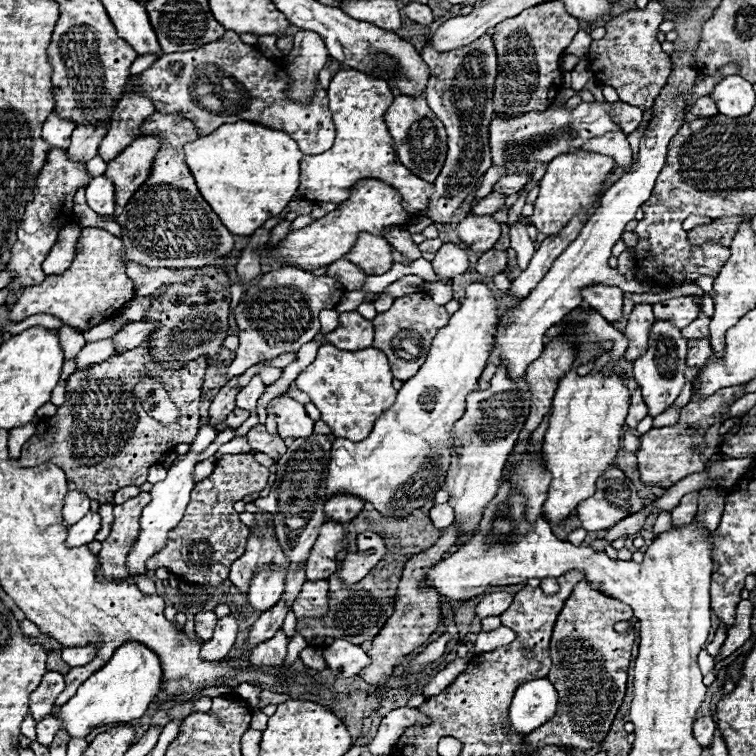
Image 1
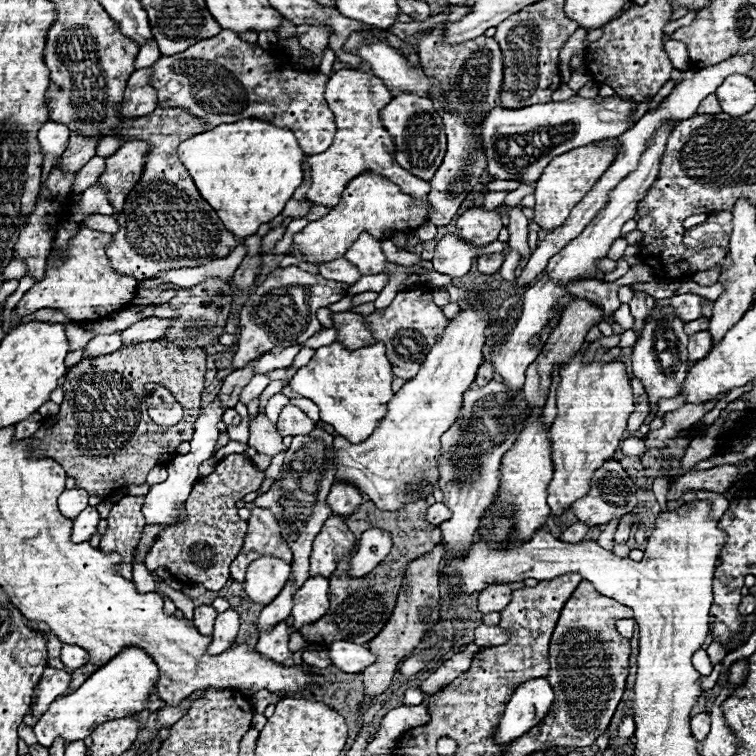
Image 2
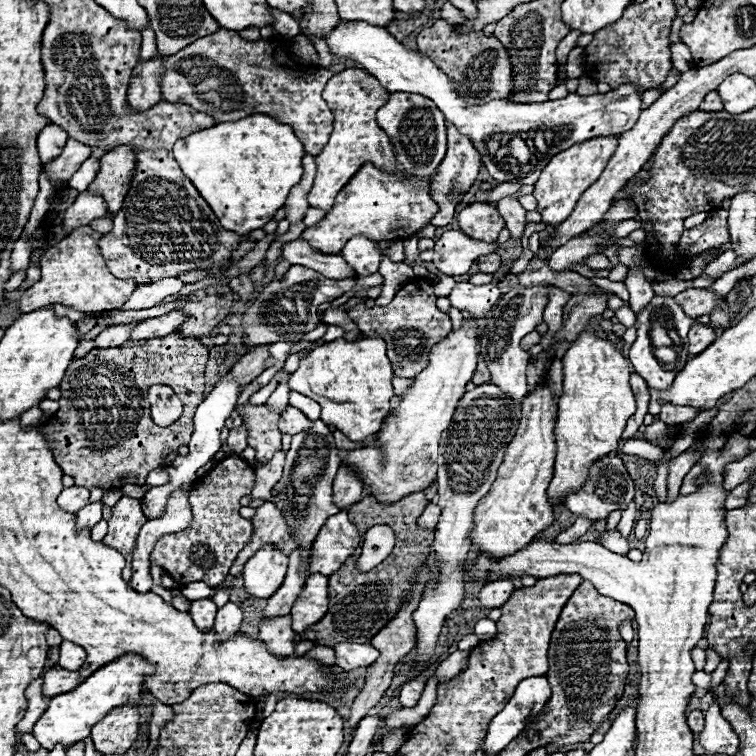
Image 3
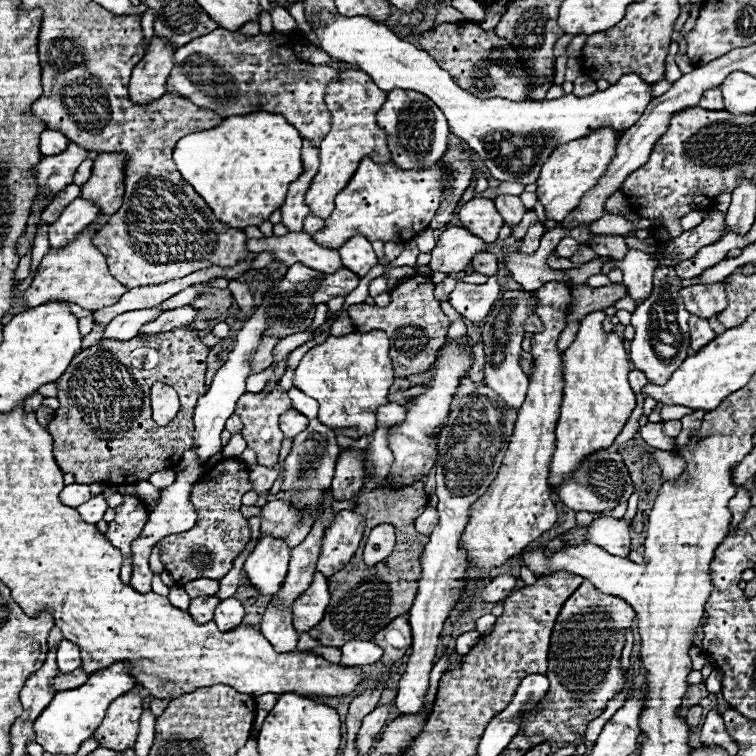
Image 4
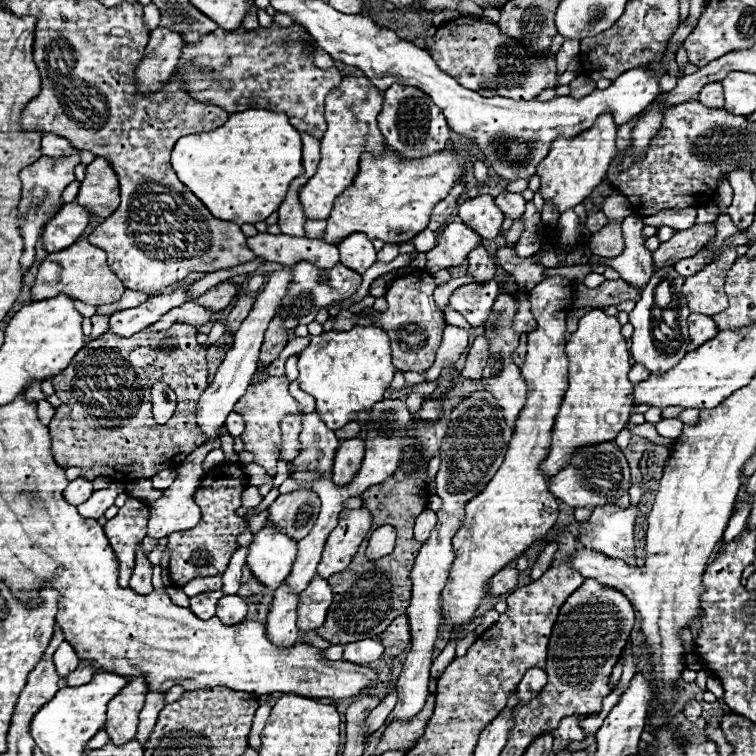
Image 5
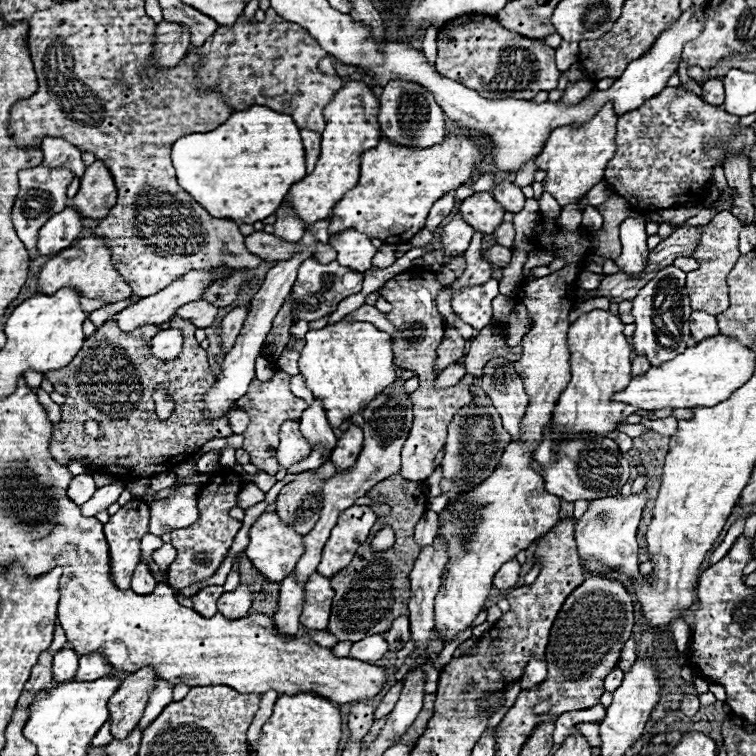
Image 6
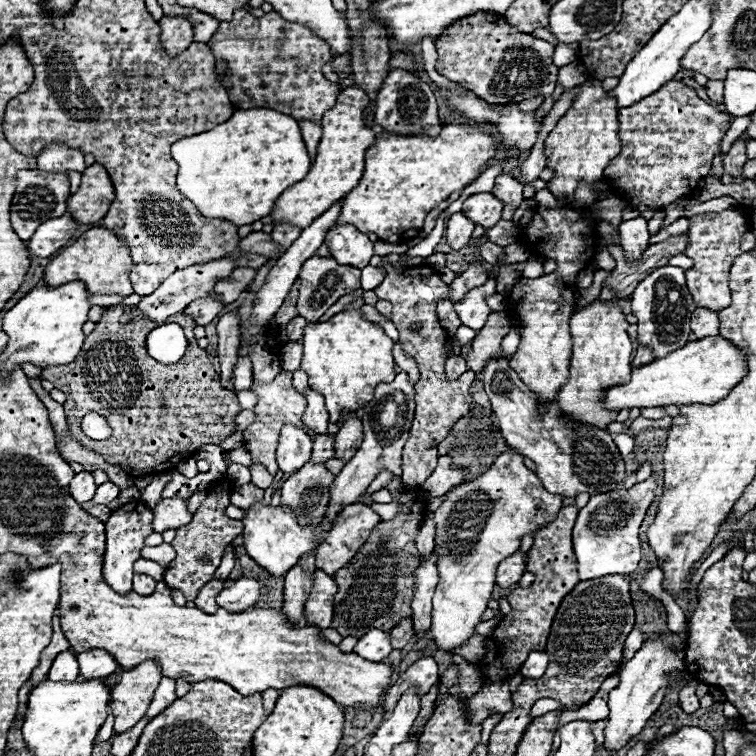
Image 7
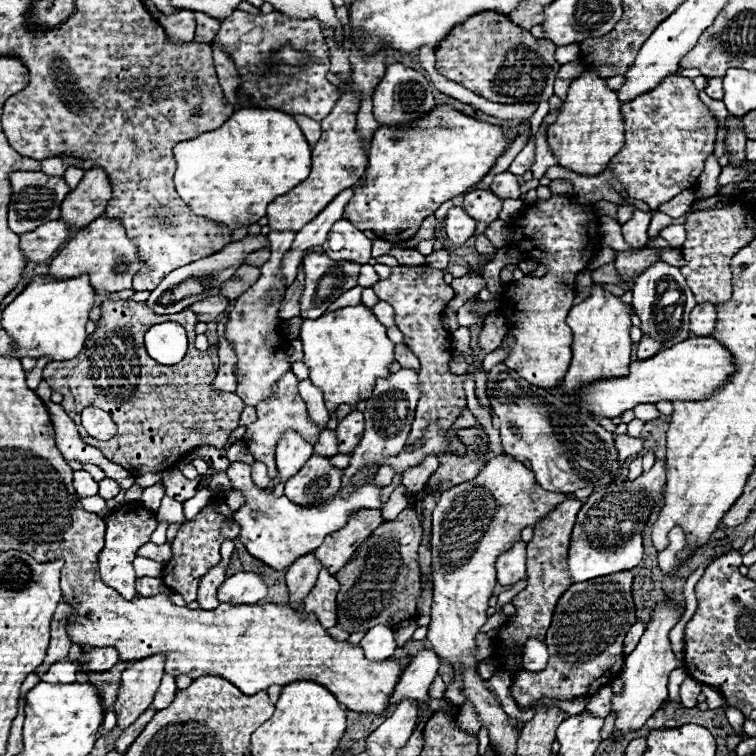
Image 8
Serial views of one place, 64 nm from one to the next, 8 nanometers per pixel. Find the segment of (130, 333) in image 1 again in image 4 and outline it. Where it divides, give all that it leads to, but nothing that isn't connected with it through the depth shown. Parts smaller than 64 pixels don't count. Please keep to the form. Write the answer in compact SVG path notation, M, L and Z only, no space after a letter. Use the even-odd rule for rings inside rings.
M182 306L182 308L176 308L176 310L162 312L158 318L150 320L148 324L144 324L140 328L140 336L154 336L154 334L170 332L172 328L180 328L180 326L190 324L194 320L194 316L196 316L196 310L190 308L190 306Z

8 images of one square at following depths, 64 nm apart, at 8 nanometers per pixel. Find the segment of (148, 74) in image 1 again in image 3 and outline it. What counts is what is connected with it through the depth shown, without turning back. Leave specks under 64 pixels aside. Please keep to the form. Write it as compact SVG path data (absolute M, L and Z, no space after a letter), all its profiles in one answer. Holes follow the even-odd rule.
M218 30L210 36L204 36L184 50L180 50L174 56L166 56L162 60L164 64L164 74L160 78L160 88L162 88L162 100L164 102L182 102L192 106L198 112L204 112L212 116L218 122L232 122L240 120L252 114L266 114L274 118L280 124L288 124L294 128L296 136L304 144L304 150L312 156L320 154L322 148L328 144L330 134L332 134L332 112L322 100L322 90L324 84L332 78L330 70L324 68L290 68L292 60L284 50L284 40L274 36L268 42L246 42L238 36L234 30Z

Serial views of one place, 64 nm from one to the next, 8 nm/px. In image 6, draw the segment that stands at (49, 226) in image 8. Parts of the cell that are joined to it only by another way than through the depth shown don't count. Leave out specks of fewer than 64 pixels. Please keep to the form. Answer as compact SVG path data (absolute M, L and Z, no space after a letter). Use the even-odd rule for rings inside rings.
M66 206L62 212L52 216L38 232L38 252L52 256L68 248L82 230L82 216L76 208Z

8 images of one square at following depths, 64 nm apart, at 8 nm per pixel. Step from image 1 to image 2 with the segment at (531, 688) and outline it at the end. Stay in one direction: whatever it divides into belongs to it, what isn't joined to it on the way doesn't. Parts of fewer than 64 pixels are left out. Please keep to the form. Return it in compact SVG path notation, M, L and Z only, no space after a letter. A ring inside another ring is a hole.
M532 678L522 682L506 704L506 712L496 728L496 742L512 742L538 726L550 712L552 702L554 690L546 678Z

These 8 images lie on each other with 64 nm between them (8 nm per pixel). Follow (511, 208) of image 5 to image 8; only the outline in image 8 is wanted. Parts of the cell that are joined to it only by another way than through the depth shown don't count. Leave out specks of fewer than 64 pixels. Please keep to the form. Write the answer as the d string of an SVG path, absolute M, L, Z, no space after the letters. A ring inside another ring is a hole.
M502 172L502 174L498 174L498 176L494 178L490 190L496 192L496 196L500 196L502 200L506 200L506 198L514 198L514 200L518 200L518 198L520 198L520 184L518 184L516 176L510 174L510 172Z

